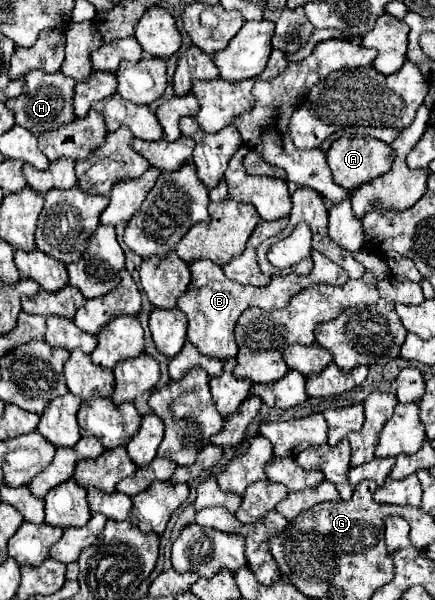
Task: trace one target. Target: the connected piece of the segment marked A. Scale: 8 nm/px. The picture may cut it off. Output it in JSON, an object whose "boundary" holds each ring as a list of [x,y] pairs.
{"boundary":[[[339,138],[327,152],[327,164],[333,180],[347,188],[357,190],[365,180],[381,176],[393,162],[389,144],[377,138]]]}

